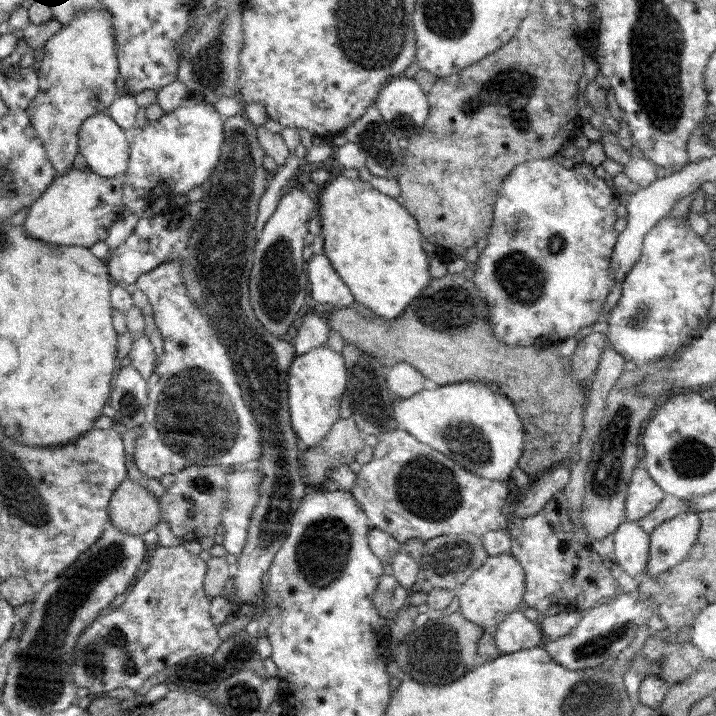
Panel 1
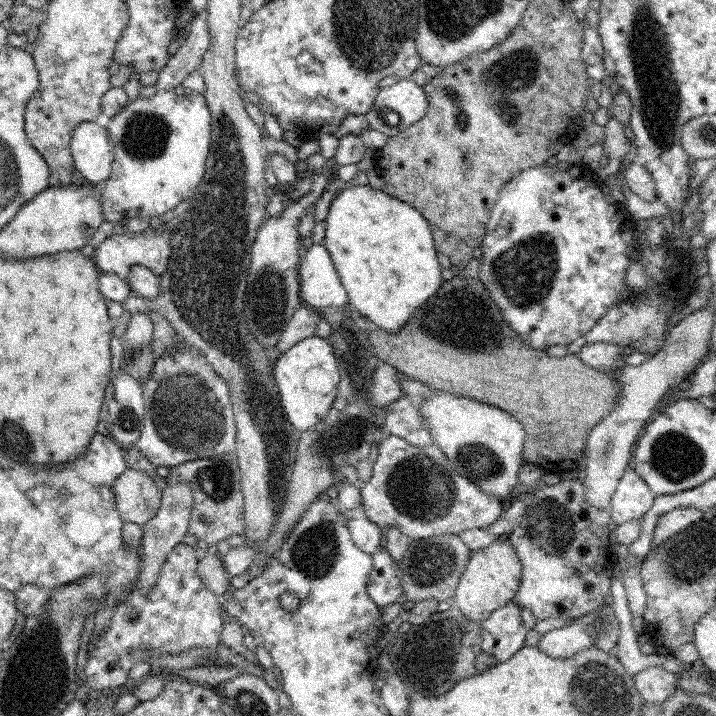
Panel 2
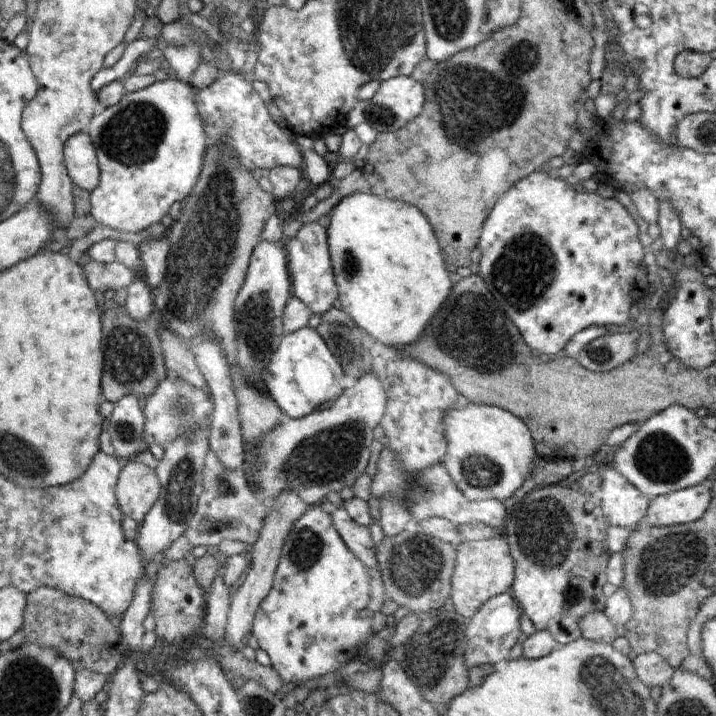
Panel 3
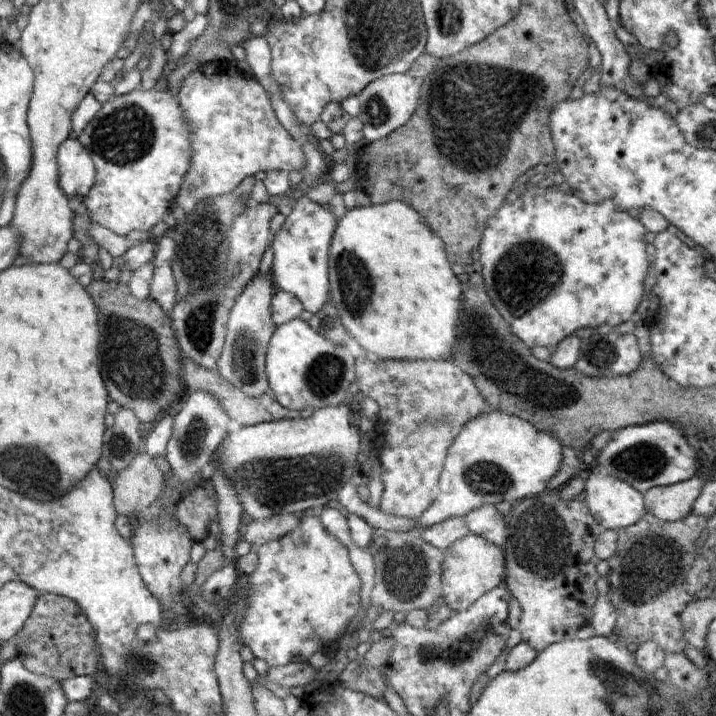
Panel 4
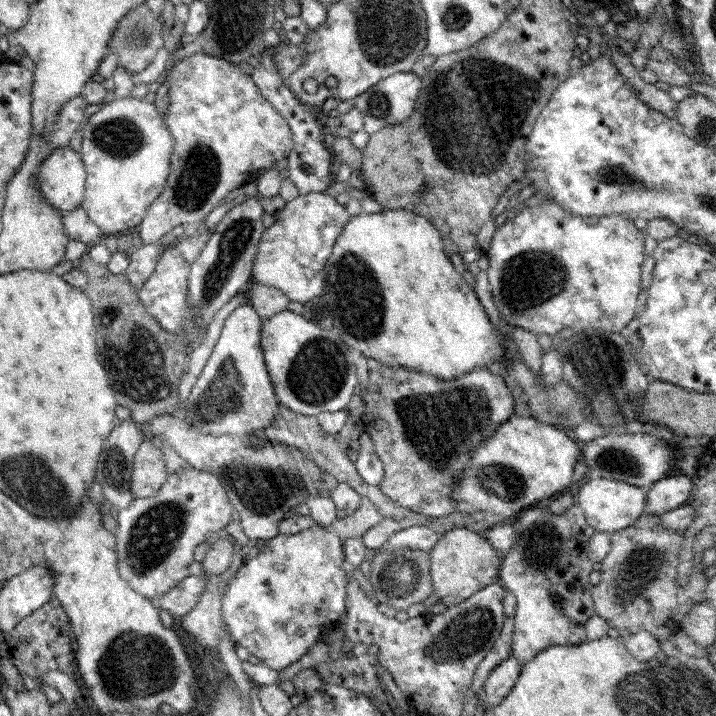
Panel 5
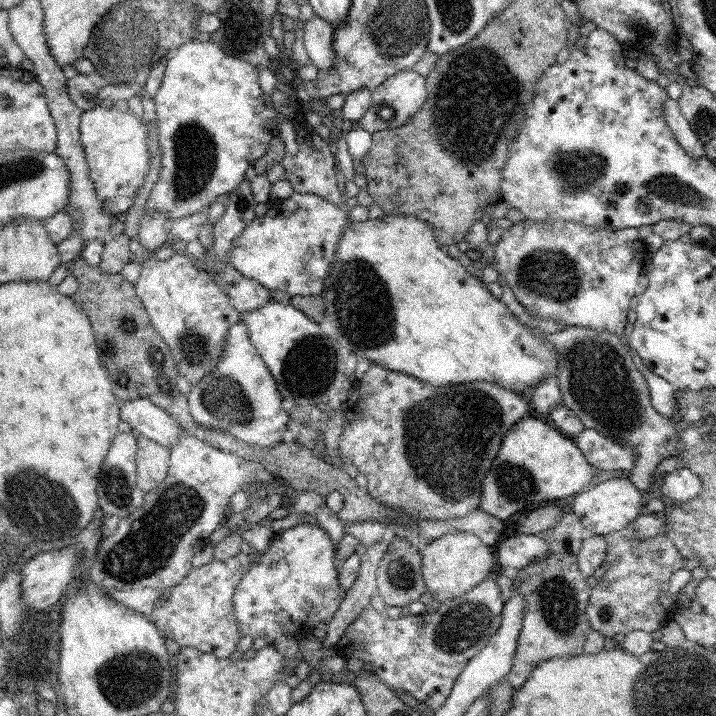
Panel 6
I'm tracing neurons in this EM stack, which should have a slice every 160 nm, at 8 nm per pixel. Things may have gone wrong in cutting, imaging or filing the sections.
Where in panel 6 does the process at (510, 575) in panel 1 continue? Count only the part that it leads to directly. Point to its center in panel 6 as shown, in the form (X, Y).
(454, 564)

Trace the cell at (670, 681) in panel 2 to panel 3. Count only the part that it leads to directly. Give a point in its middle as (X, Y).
(651, 669)

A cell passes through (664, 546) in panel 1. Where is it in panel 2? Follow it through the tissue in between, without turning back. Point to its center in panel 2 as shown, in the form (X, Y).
(673, 523)

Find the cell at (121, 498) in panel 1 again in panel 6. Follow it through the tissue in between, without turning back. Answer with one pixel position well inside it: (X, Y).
(152, 464)

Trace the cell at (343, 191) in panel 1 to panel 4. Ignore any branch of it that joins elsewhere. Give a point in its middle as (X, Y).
(391, 281)

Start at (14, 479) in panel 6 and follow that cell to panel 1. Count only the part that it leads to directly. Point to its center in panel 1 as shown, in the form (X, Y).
(34, 320)

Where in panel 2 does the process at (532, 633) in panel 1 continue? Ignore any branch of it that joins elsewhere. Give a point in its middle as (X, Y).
(504, 635)

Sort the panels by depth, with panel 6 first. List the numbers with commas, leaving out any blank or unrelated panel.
6, 5, 4, 3, 2, 1

